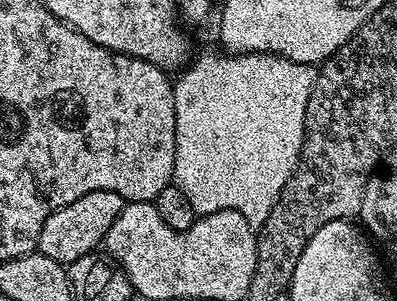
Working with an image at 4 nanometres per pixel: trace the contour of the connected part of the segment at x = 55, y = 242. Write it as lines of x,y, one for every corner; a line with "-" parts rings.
96,191
79,197
79,201
71,201
71,205
63,205
47,221
43,221
43,233
39,233
37,251
63,264
71,264
79,257
90,255
104,244
107,229
119,217
126,201
119,193

